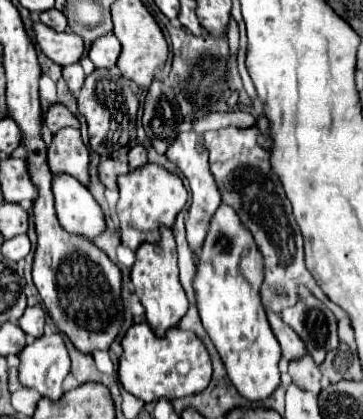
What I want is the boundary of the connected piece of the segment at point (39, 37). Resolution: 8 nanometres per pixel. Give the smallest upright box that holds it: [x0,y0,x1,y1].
[33,19,83,67]

